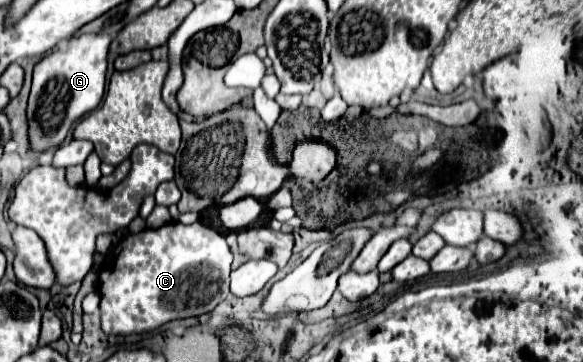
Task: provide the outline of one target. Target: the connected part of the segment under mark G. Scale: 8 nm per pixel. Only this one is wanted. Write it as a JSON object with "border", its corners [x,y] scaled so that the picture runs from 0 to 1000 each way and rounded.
{"border":[[[141,91],[137,102],[123,102],[113,130],[79,152],[58,185],[55,257],[48,279],[55,417],[99,406],[117,373],[123,340],[168,296],[178,268],[189,119],[192,102],[185,91]]]}

